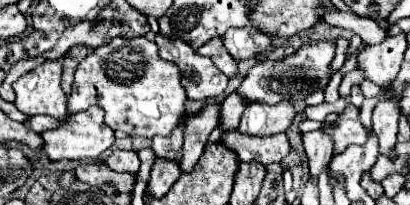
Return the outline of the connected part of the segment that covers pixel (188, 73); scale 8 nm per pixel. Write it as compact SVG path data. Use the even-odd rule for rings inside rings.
M156 36L162 60L172 60L182 72L182 86L190 100L212 100L224 92L228 78L212 64L210 58L196 54L178 38Z

